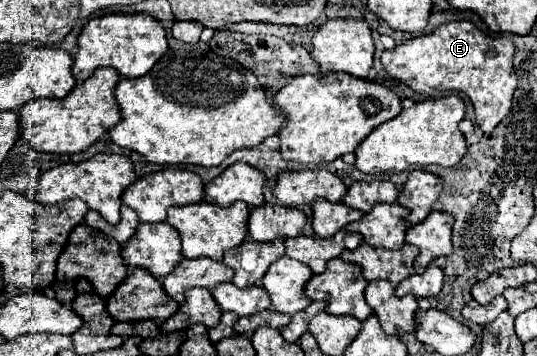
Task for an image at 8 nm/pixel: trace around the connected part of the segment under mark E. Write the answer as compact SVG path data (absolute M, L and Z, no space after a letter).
M462 20L462 22L442 24L430 34L410 38L406 44L398 44L396 48L386 50L382 54L382 66L390 76L402 80L406 86L410 86L414 92L418 92L422 96L436 96L436 94L444 94L444 92L466 94L472 100L474 110L476 110L476 126L484 134L490 134L496 128L496 124L510 112L512 94L518 84L518 74L512 66L512 54L514 54L514 44L506 36L492 38L492 36L484 34L482 30L478 30L472 22Z

